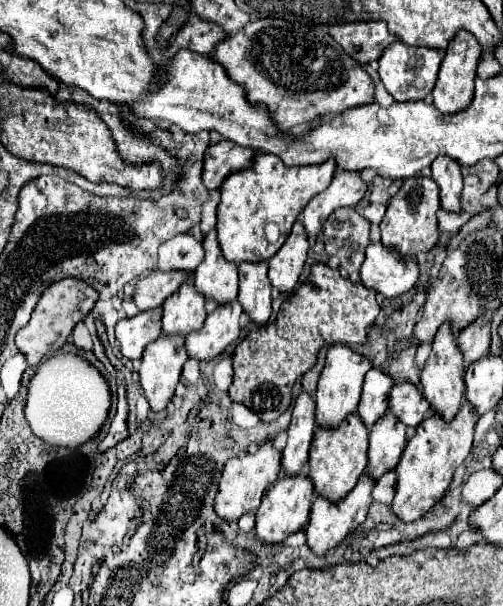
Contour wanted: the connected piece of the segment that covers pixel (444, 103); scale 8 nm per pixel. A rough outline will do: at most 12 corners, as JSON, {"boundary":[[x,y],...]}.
{"boundary":[[461,30],[431,92],[439,112],[469,108],[481,46]]}

